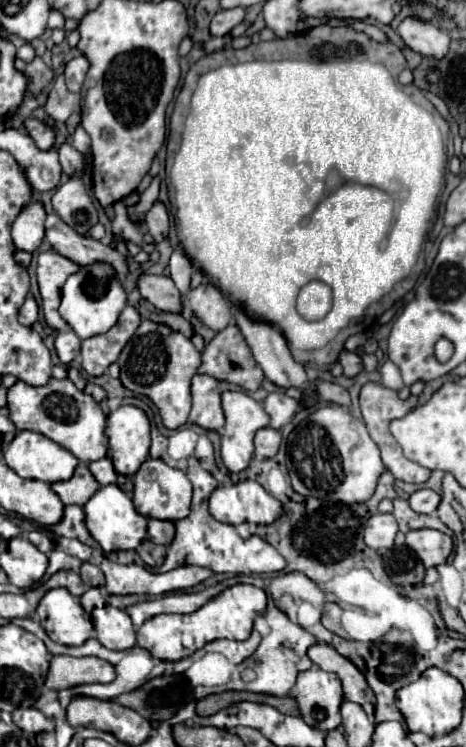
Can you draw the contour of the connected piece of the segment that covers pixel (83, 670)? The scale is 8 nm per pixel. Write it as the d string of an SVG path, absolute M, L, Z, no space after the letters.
M55 655L47 673L45 685L61 691L83 683L111 683L115 679L115 667L99 657L69 657Z

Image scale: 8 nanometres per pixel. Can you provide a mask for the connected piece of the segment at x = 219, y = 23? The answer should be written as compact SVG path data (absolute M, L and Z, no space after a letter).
M235 7L235 9L221 9L213 21L211 21L211 35L213 37L223 37L227 35L235 25L245 21L245 9L243 7Z

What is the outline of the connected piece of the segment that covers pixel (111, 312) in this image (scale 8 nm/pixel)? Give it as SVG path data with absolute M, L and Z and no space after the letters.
M97 261L79 267L77 273L69 275L67 283L63 285L59 313L81 339L89 339L93 335L101 335L109 331L115 325L125 305L127 305L127 295L123 289L123 277L113 269L113 265Z

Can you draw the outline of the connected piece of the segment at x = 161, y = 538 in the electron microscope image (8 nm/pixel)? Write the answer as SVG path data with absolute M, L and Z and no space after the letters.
M149 519L149 539L157 545L169 545L175 537L175 525L171 521Z

